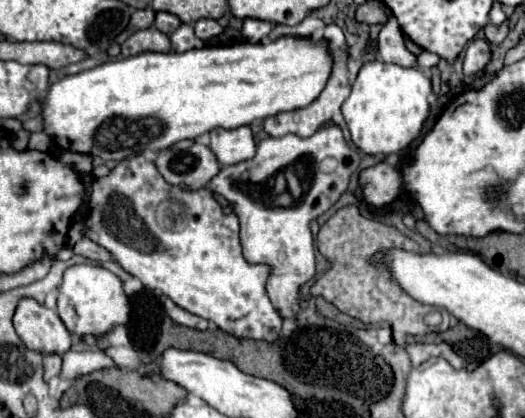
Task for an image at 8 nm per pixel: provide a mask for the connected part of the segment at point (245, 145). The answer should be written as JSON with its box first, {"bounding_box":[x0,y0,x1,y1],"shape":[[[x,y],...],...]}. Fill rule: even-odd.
{"bounding_box":[210,127,256,165],"shape":[[[236,127],[236,129],[212,129],[210,131],[210,149],[218,157],[220,165],[234,165],[244,159],[252,159],[256,153],[256,143],[252,137],[250,127]]]}

